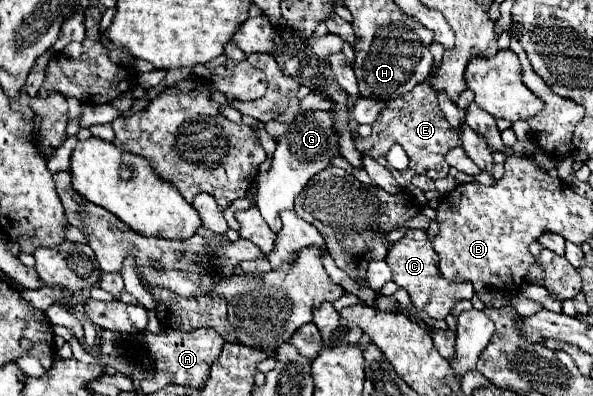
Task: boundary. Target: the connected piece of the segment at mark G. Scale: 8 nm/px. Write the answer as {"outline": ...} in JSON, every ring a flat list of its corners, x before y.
{"outline":[[300,112,284,134,278,140,278,148,274,154,272,170,262,172,256,178,256,208,260,210,262,218,268,222,274,234,280,232,280,212,286,208,294,208,294,198,300,196,308,180,330,166,330,160,340,156,338,142,334,134,334,114,332,112]]}

